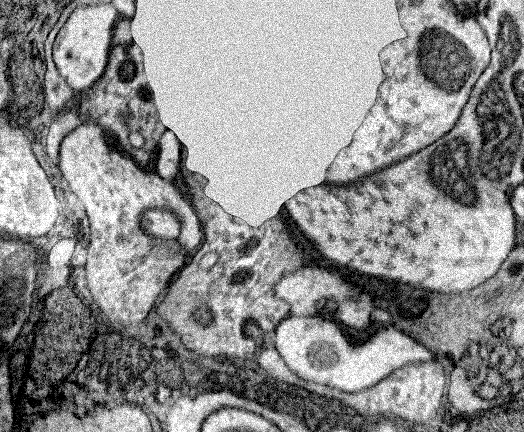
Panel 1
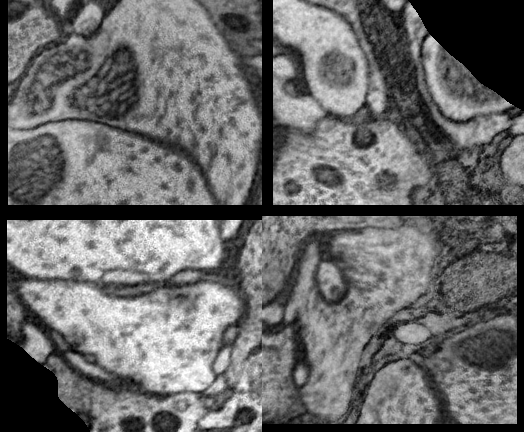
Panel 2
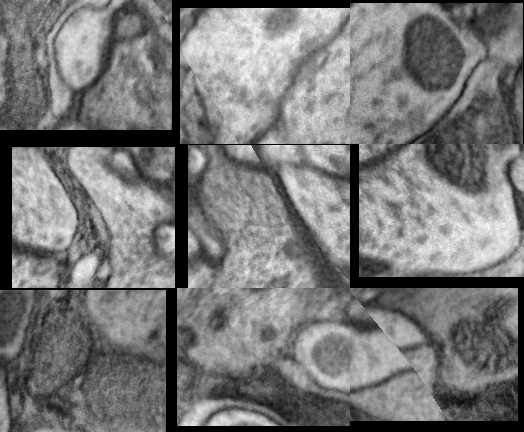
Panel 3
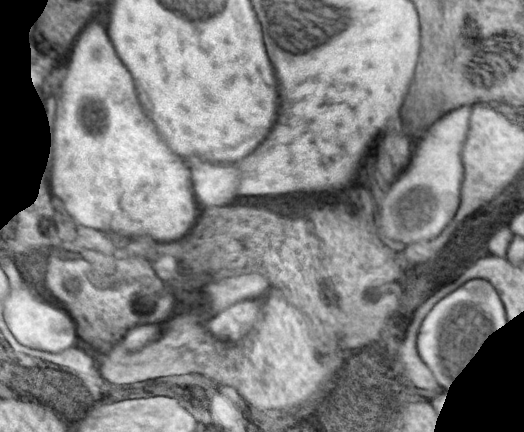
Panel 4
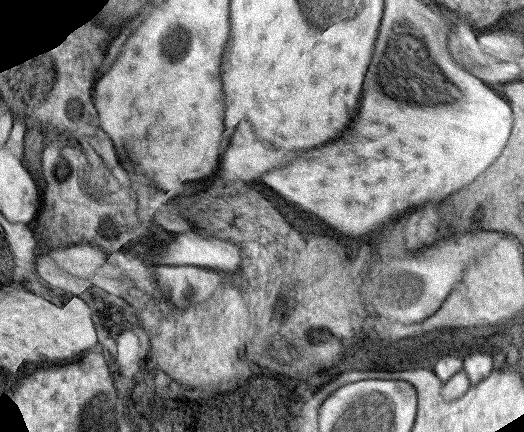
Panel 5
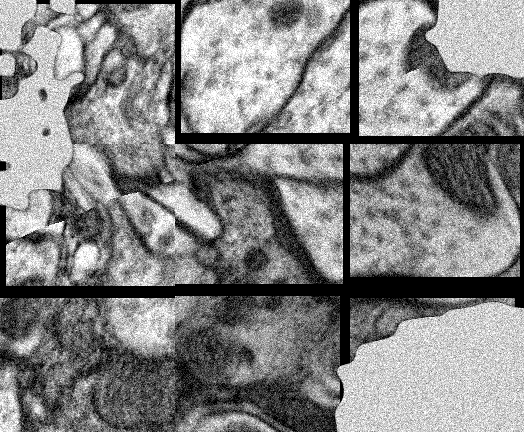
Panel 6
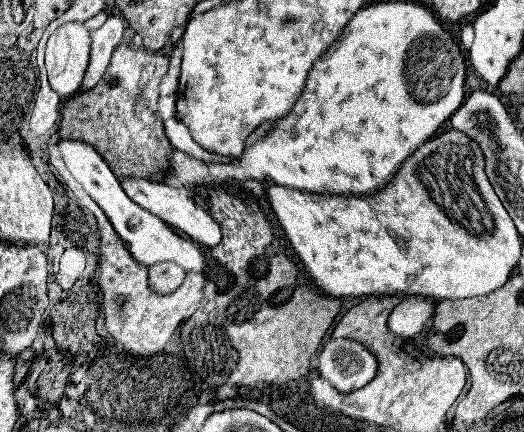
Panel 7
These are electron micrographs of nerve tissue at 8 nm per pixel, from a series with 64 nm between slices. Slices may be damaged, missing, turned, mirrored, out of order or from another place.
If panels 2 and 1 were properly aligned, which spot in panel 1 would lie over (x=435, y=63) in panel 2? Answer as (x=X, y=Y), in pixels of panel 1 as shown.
(x=264, y=431)

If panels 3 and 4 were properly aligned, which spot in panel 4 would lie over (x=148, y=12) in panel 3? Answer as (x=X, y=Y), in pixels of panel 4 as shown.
(x=31, y=243)

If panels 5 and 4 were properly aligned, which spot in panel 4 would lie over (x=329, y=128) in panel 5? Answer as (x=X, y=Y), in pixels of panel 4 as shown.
(x=266, y=114)

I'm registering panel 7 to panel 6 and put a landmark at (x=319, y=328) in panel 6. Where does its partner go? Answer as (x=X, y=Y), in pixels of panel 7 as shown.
(x=320, y=324)

